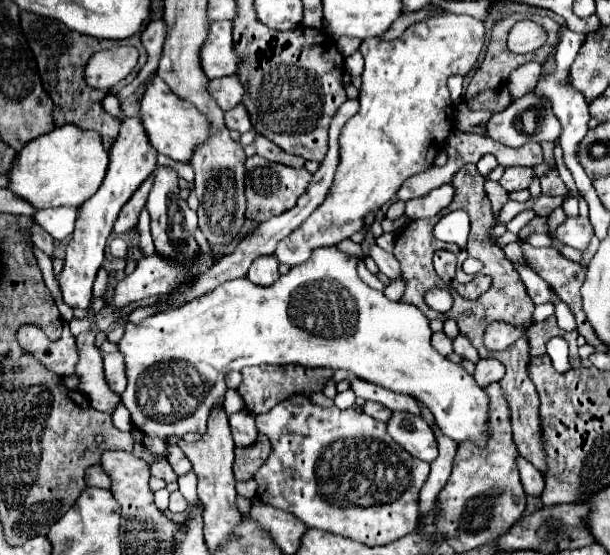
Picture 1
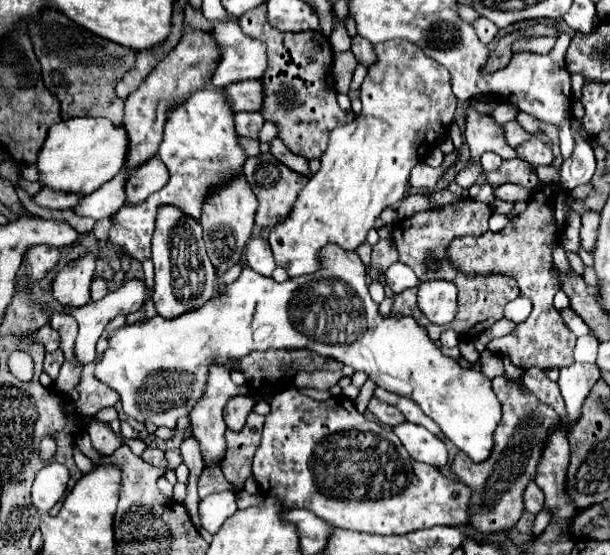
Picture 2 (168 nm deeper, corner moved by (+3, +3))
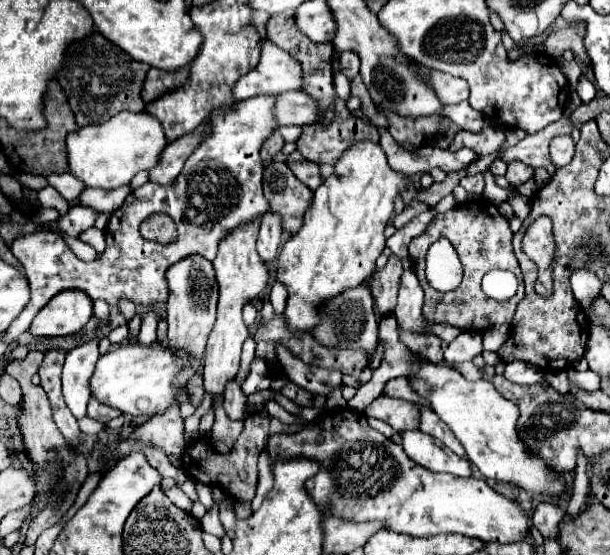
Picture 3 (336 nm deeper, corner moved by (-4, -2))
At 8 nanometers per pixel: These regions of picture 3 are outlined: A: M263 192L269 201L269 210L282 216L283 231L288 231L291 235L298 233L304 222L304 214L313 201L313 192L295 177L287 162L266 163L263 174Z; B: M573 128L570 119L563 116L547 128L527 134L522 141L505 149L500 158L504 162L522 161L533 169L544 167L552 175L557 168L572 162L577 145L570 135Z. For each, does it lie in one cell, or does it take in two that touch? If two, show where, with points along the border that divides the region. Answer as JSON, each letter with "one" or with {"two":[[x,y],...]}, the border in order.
{"A":"one","B":{"two":[[569,134],[558,134],[549,142],[549,158],[556,168]]}}

